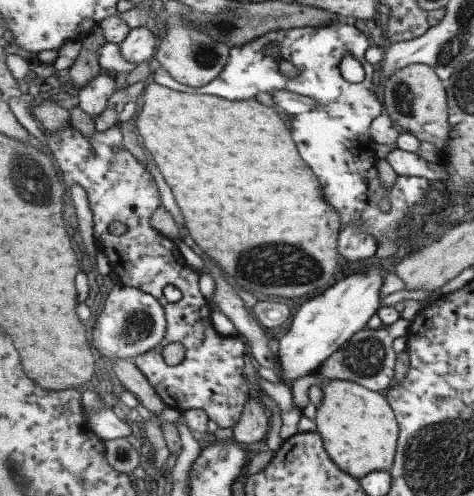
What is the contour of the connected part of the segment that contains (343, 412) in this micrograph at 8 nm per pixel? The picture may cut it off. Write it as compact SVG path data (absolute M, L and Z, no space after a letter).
M338 379L324 381L321 391L320 406L315 408L315 431L321 436L330 460L357 480L372 471L387 471L392 466L398 429L385 397L378 391Z

